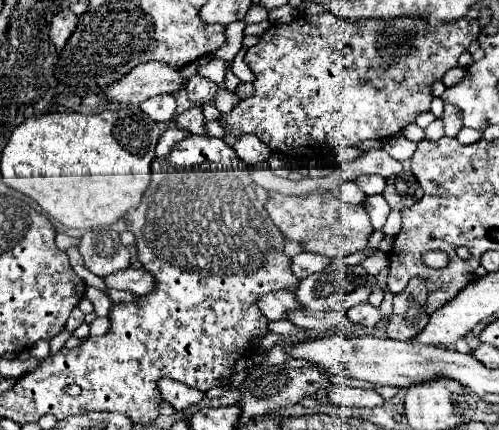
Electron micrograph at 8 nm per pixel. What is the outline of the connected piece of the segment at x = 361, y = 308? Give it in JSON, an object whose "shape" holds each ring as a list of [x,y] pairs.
{"shape":[[[369,302],[359,304],[359,306],[353,306],[353,308],[347,312],[347,316],[349,316],[351,322],[361,324],[361,326],[375,326],[375,324],[381,320],[379,308],[371,306]]]}

